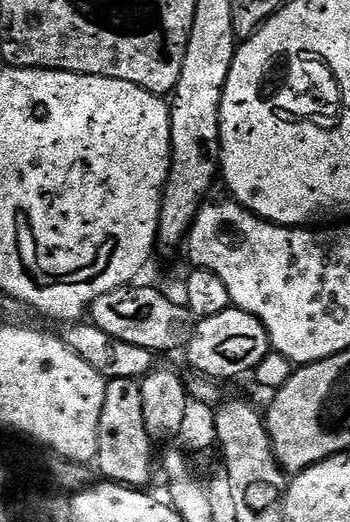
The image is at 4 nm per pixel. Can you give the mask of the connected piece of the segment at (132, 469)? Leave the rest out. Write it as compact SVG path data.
M107 380L101 393L103 406L99 414L96 465L107 481L127 486L146 486L150 480L150 447L142 413L142 390L132 380Z

